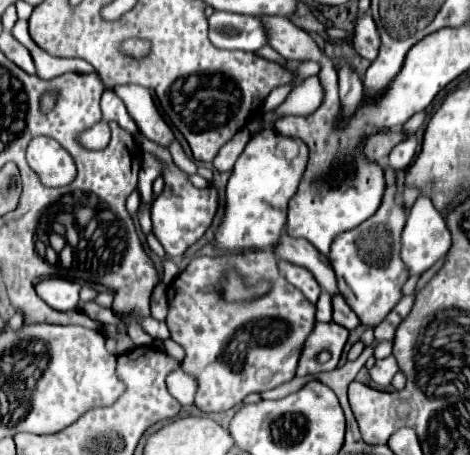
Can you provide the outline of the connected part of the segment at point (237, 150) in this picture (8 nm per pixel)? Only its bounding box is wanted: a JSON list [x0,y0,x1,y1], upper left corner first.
[213,130,251,172]

